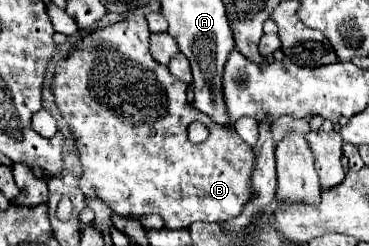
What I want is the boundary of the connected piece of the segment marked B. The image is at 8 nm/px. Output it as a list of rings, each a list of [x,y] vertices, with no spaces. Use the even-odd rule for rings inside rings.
[[[145,17],[125,19],[125,21],[119,21],[119,23],[107,25],[107,27],[95,29],[91,35],[81,35],[79,39],[75,39],[73,47],[69,49],[69,53],[67,53],[69,57],[57,61],[55,77],[51,81],[51,93],[55,97],[55,103],[57,103],[57,109],[59,109],[61,117],[67,121],[67,125],[71,129],[71,135],[75,137],[75,143],[77,143],[77,157],[81,159],[81,165],[83,165],[79,187],[81,187],[85,197],[99,197],[101,201],[105,201],[119,215],[129,215],[129,213],[133,213],[133,215],[151,215],[151,213],[157,213],[157,215],[163,217],[167,229],[185,229],[191,223],[195,223],[193,219],[209,219],[209,223],[223,223],[227,219],[233,219],[243,211],[245,203],[251,199],[249,177],[251,177],[253,159],[255,159],[253,149],[249,145],[245,145],[245,141],[241,141],[241,137],[237,137],[231,123],[229,125],[217,125],[209,115],[197,111],[187,101],[187,87],[189,85],[183,83],[183,81],[177,81],[165,65],[159,65],[151,57],[151,53],[149,53],[149,35],[151,33],[147,29],[147,19]],[[195,121],[201,121],[209,127],[209,137],[199,145],[195,145],[187,139],[187,127]]]

